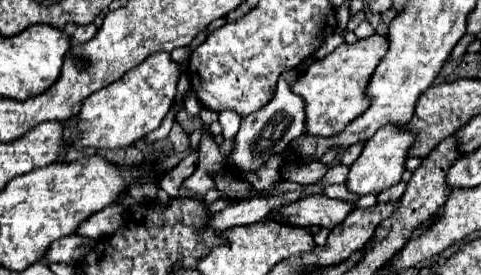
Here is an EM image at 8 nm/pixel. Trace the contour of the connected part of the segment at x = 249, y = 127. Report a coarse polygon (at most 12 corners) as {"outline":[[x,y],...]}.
{"outline":[[282,72],[276,96],[242,118],[226,158],[256,172],[304,132],[304,100]]}

